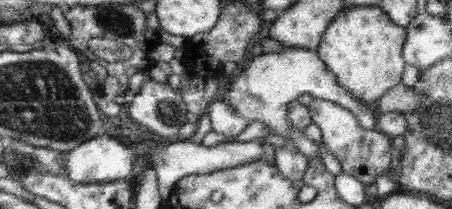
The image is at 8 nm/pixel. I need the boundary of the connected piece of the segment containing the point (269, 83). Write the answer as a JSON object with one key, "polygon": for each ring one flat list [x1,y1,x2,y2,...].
{"polygon":[[284,47,279,53,266,53,258,55,251,61,242,75,229,79,224,77,221,98,226,98,232,106,251,122,262,122,271,129,272,134,284,136,287,145,292,145,300,150,308,159,322,157,322,147,314,140,307,139,302,131,291,127,288,118,288,109,291,103,299,99,301,95,310,94,312,97,330,100,336,104,342,104,345,109,351,110,360,119,364,129,375,128,376,119,373,107,365,105,358,97,344,89,339,84,336,74,326,65,326,62,316,50,301,49,300,47]]}

